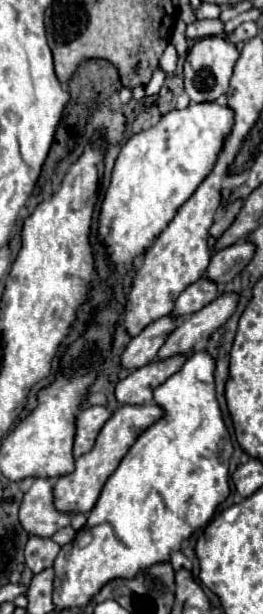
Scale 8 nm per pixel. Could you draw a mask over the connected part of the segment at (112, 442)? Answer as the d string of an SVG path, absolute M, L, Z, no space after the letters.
M123 404L103 426L103 430L97 436L97 442L93 446L93 450L89 454L83 454L81 458L75 460L75 470L67 476L61 476L55 484L55 502L59 510L77 510L77 512L89 512L97 498L99 492L103 488L103 484L107 482L107 478L115 472L115 468L119 466L119 462L123 460L123 456L129 452L129 448L133 446L133 442L149 428L153 426L157 420L161 420L163 416L163 408L159 404L141 404L141 406L133 406L133 404Z

